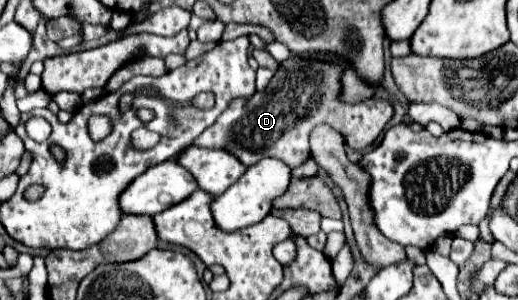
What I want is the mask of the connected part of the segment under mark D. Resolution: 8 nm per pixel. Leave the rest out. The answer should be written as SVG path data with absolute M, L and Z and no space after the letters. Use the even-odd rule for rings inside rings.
M299 57L283 61L267 91L255 93L253 99L233 101L221 117L193 141L193 147L223 149L235 155L245 167L259 163L263 157L275 157L289 167L297 167L309 157L311 129L319 123L329 123L345 135L349 147L363 151L379 137L393 115L393 107L383 99L365 99L355 105L337 101L343 69L345 63L321 63Z

